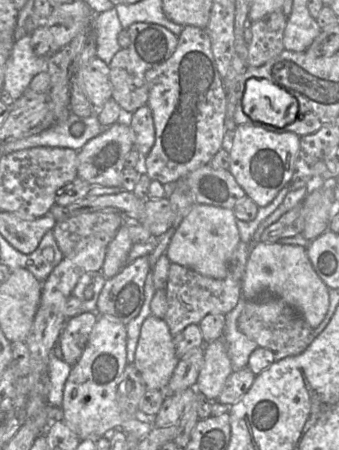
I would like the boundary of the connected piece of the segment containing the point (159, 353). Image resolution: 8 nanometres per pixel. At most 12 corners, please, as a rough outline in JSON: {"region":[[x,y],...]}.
{"region":[[164,319],[142,324],[134,365],[165,390],[179,361]]}

